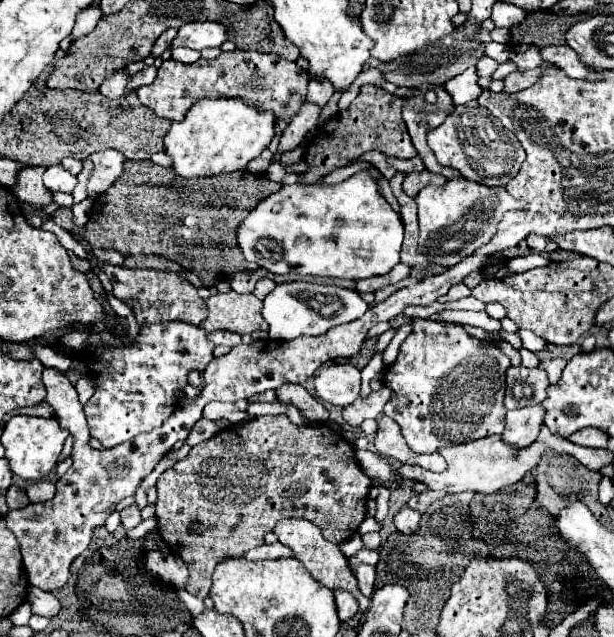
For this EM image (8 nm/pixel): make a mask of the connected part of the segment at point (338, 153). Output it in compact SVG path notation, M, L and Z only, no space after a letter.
M364 85L358 93L358 97L350 103L348 109L338 111L332 119L322 123L318 131L314 133L312 141L308 141L308 147L304 149L304 161L310 165L310 169L298 179L298 183L322 183L322 177L338 167L346 167L352 161L360 159L366 151L380 151L388 157L398 159L412 159L418 153L414 151L414 145L410 143L410 135L406 131L404 119L402 119L402 99L408 93L419 93L414 88L399 87L393 95L384 93L382 89L374 85Z

